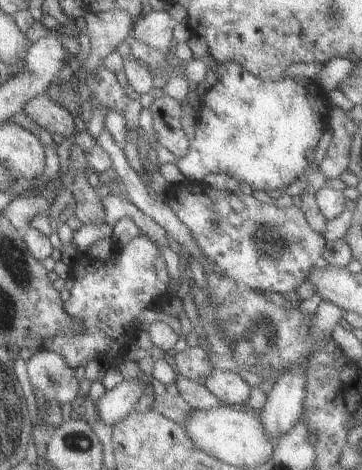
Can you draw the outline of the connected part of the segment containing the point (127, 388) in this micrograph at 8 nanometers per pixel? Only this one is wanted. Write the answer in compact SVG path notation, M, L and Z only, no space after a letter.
M137 374L131 380L121 380L95 402L97 421L113 426L135 406L143 395L144 387L151 384L149 374Z

